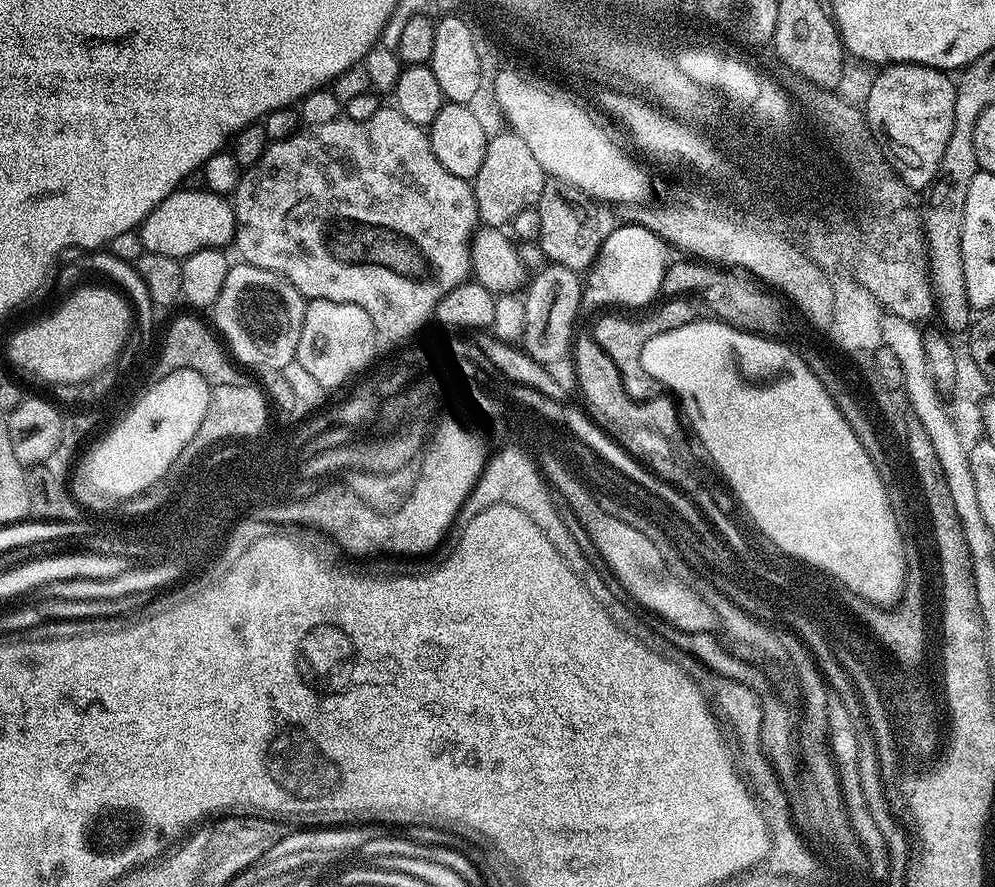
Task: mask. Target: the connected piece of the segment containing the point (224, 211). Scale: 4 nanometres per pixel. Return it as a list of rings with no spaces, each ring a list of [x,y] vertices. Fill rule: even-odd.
[[[185,188],[170,193],[139,226],[141,246],[143,251],[154,254],[166,254],[166,258],[183,261],[184,257],[194,254],[203,248],[224,248],[233,243],[236,234],[236,215],[231,203],[216,192],[209,192],[204,188]]]

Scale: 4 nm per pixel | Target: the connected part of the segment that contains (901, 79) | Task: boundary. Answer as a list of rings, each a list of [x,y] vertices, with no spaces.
[[[889,64],[881,67],[872,77],[873,86],[870,87],[870,94],[866,101],[866,115],[870,130],[873,134],[880,133],[882,138],[879,142],[888,142],[892,148],[896,161],[892,163],[897,175],[905,181],[913,190],[924,190],[935,181],[940,174],[940,163],[942,154],[946,154],[946,142],[950,142],[950,134],[954,130],[954,98],[956,97],[956,80],[947,72],[940,71],[939,68],[931,68],[925,64]]]

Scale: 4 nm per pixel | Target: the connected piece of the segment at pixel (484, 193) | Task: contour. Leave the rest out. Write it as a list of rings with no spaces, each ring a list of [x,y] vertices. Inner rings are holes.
[[[505,130],[498,133],[489,139],[486,158],[482,158],[482,170],[478,170],[475,180],[471,181],[476,209],[480,215],[479,223],[489,228],[511,225],[518,210],[536,207],[545,179],[546,173],[542,166],[538,166],[530,146],[526,146],[526,142],[522,142],[516,132]]]

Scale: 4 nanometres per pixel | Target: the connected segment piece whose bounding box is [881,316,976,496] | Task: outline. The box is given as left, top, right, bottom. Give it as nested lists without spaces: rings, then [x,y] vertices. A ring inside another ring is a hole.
[[[887,316],[885,319],[886,335],[881,340],[881,345],[892,350],[896,362],[904,372],[904,389],[906,395],[911,395],[916,402],[916,416],[922,416],[928,434],[934,440],[934,446],[944,462],[944,468],[948,472],[950,478],[950,486],[952,486],[952,494],[956,496],[956,492],[960,492],[960,488],[973,488],[976,485],[973,474],[969,468],[969,458],[967,445],[964,438],[956,438],[954,428],[950,426],[950,422],[944,416],[945,399],[941,398],[940,387],[936,382],[934,372],[929,364],[929,359],[926,356],[924,336],[920,332],[921,325],[906,321],[904,318]],[[944,456],[948,456],[948,460],[944,460]]]

